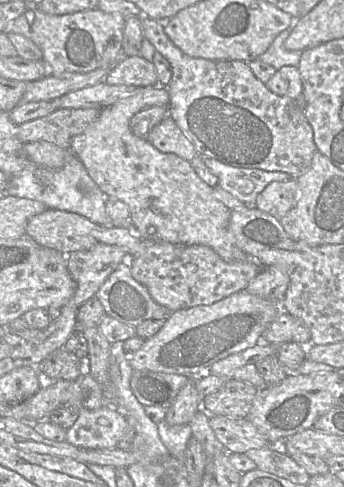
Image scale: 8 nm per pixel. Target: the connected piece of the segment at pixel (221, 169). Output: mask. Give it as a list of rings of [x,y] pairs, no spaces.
[[[203,158],[204,164],[218,177],[219,187],[229,192],[248,208],[256,207],[257,195],[271,182],[283,182],[291,176],[279,171],[264,171],[227,165],[212,158]]]

